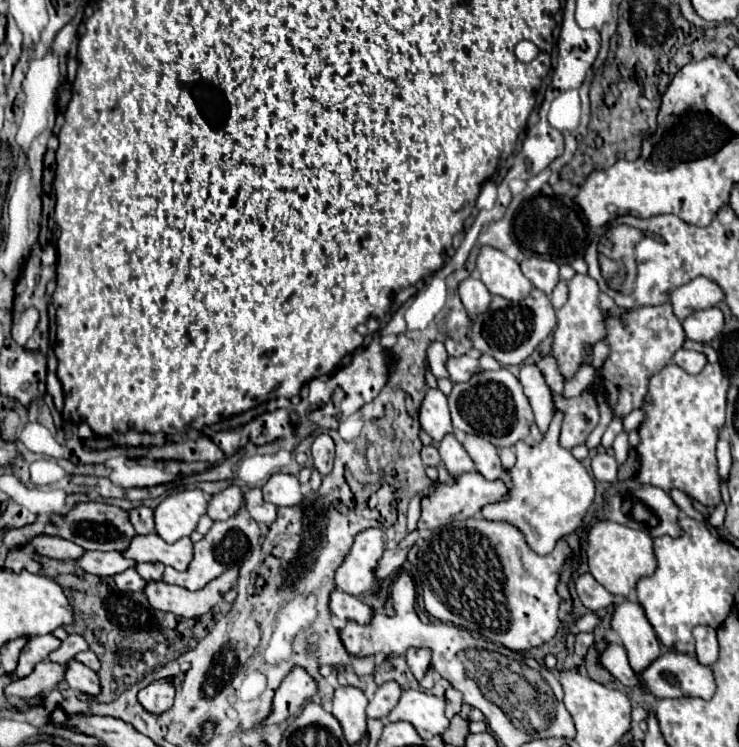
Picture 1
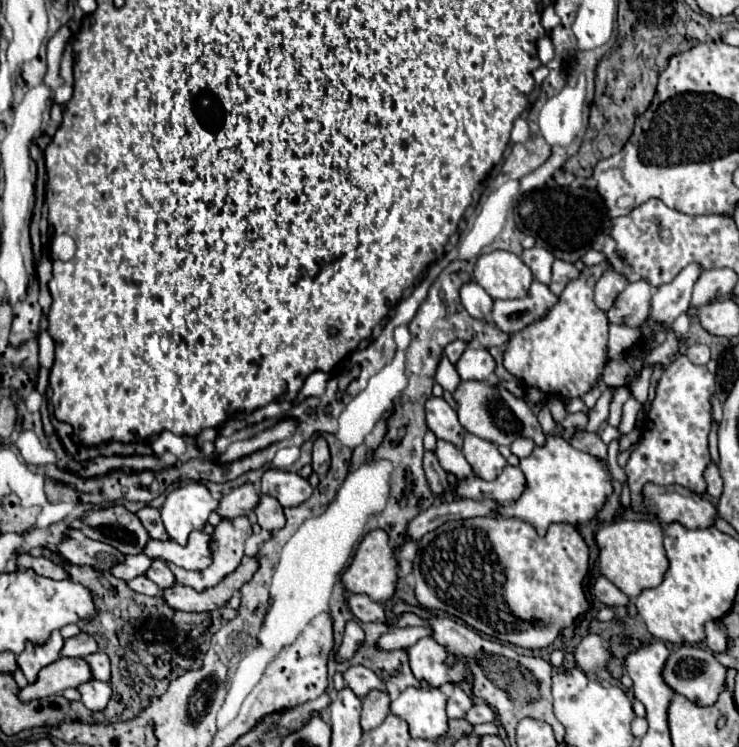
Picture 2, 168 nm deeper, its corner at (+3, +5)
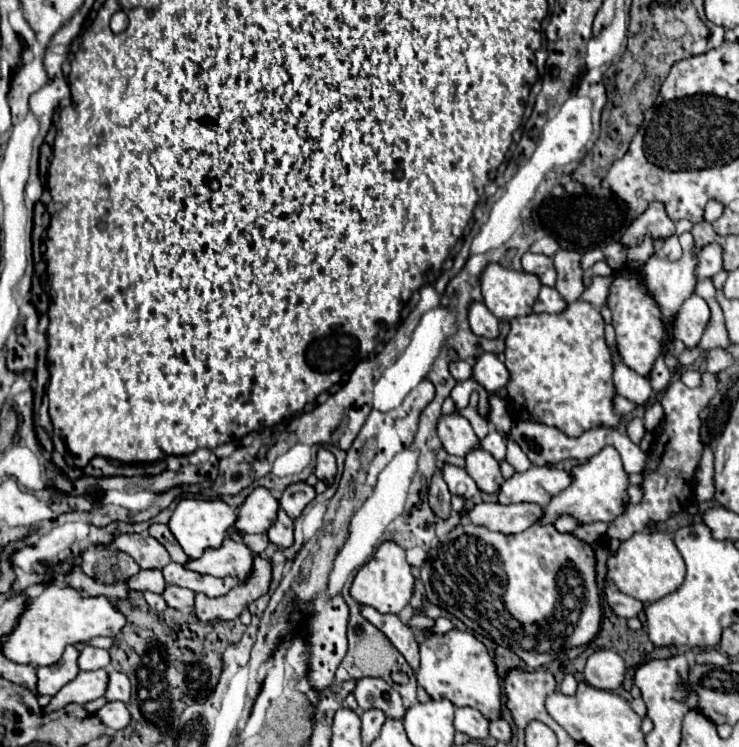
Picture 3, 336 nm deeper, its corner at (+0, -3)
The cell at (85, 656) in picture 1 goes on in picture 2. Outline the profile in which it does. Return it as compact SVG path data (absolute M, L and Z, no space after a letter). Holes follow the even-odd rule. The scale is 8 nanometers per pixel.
M105 652L89 654L85 660L89 662L95 680L101 680L101 682L109 682L111 680L111 662L109 662L109 656Z

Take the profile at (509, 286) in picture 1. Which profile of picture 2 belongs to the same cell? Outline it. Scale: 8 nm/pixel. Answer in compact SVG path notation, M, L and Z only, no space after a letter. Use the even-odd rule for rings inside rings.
M495 250L477 258L475 280L493 300L525 298L533 274L525 262L505 250Z

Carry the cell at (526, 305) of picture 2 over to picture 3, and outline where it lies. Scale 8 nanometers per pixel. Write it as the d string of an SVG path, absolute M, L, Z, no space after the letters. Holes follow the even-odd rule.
M542 286L540 296L534 304L534 312L562 312L566 308L566 302L560 298L556 288Z

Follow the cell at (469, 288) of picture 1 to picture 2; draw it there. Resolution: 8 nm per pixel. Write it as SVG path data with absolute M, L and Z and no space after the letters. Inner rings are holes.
M469 282L461 288L461 304L471 318L485 318L493 308L493 298L477 284Z

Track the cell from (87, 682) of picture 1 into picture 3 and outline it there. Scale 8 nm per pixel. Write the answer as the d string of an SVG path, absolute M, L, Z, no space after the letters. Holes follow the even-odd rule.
M106 702L96 712L96 716L110 730L122 730L130 722L130 712L128 712L128 708L126 708L124 702Z

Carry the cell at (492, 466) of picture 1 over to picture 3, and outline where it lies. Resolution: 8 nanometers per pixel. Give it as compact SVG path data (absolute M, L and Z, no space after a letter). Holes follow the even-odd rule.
M474 448L466 454L466 472L474 478L478 488L488 494L498 492L500 484L504 482L500 474L500 464L484 448Z

